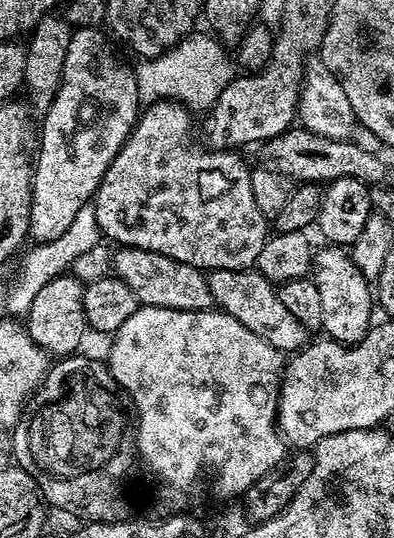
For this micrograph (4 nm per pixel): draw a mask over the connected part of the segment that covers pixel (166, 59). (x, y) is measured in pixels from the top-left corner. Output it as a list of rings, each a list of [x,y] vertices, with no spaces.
[[[208,36],[196,40],[195,54],[168,52],[160,54],[158,58],[140,61],[139,70],[134,71],[135,88],[139,91],[140,99],[147,104],[170,100],[186,106],[192,112],[210,110],[237,74],[232,55],[230,58],[222,49],[226,50],[214,37]]]

